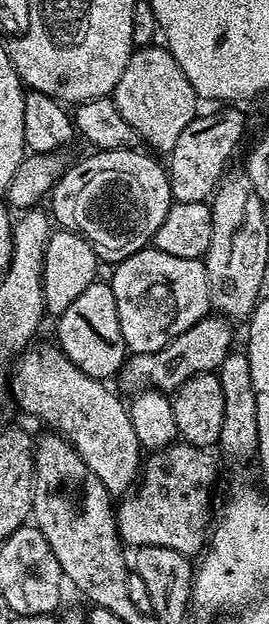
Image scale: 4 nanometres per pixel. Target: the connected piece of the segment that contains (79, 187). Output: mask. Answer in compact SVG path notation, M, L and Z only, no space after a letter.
M120 148L106 152L94 151L92 153L94 156L83 157L78 164L70 163L48 197L47 204L50 204L48 207L51 209L52 219L56 223L58 220L61 223L58 225L62 229L72 229L85 237L95 250L98 261L120 262L131 258L131 254L150 247L153 235L159 230L159 226L163 226L163 218L167 218L169 209L175 203L166 165L162 161L160 164L156 160L158 159L156 155L141 151L137 148Z

